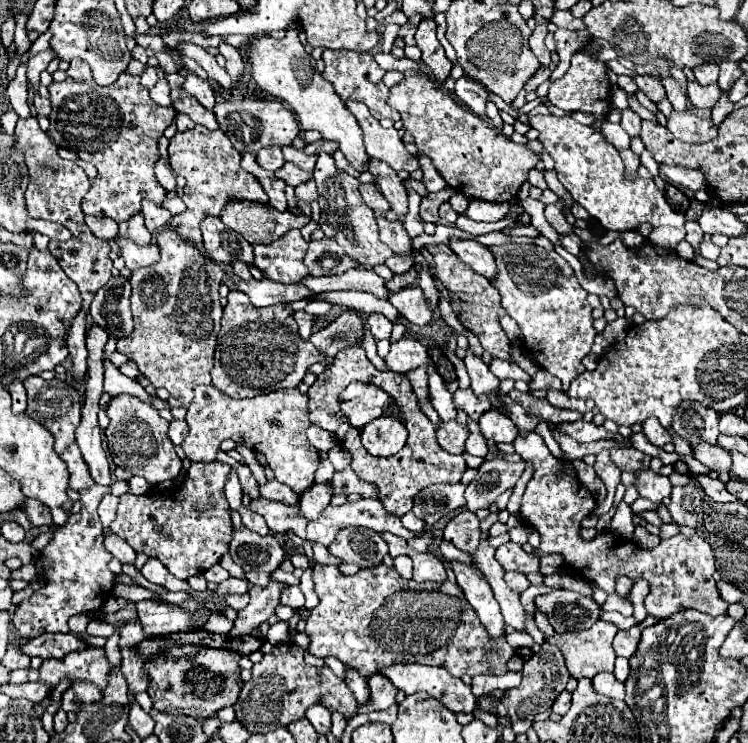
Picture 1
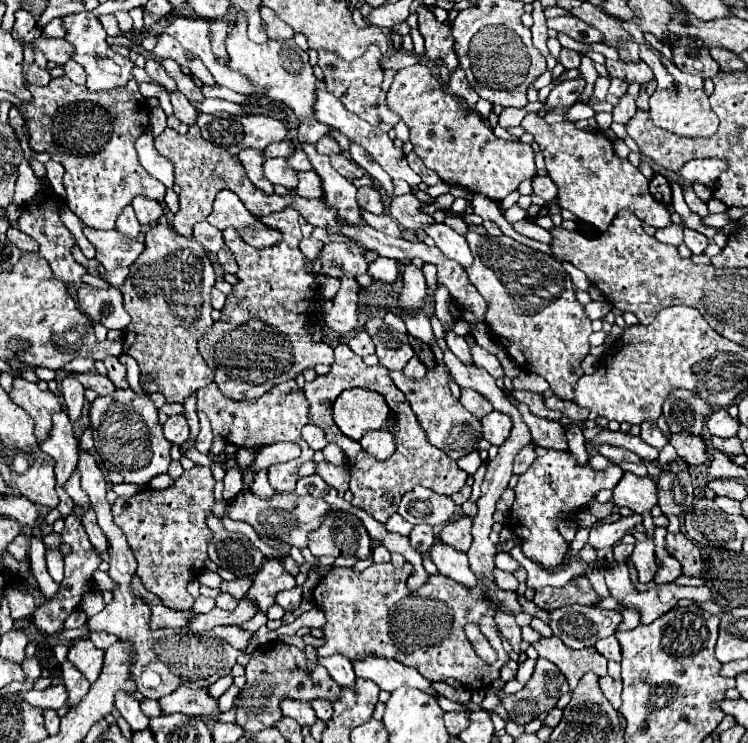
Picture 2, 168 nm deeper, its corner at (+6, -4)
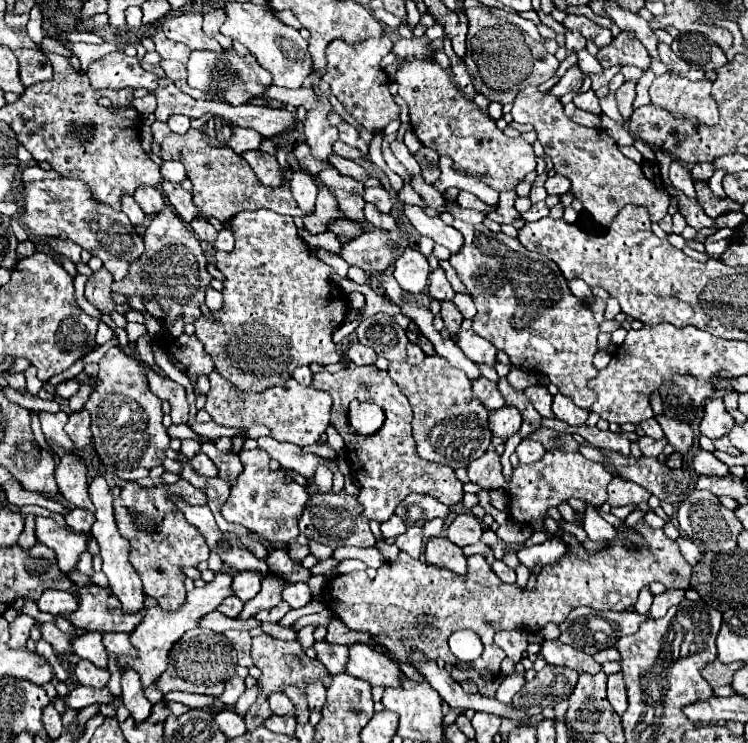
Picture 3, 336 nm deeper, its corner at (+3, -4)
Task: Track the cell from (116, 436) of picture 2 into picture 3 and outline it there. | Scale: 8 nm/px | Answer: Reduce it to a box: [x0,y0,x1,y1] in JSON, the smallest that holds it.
[84,348,170,470]

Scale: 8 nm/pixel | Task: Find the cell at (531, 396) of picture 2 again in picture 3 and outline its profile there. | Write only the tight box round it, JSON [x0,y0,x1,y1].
[524,384,554,418]

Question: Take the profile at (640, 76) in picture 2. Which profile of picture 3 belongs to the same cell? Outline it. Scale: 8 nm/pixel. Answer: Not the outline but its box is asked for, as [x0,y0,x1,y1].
[596,30,650,70]

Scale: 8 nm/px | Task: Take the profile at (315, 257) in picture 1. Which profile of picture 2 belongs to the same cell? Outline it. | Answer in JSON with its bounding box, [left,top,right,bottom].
[319,242,367,278]

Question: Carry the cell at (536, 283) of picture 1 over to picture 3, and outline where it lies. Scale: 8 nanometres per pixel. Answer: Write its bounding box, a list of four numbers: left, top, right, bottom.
[450,220,600,410]

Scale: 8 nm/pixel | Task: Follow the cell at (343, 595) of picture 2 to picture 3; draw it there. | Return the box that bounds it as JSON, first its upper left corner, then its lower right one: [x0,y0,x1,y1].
[324,520,692,680]

